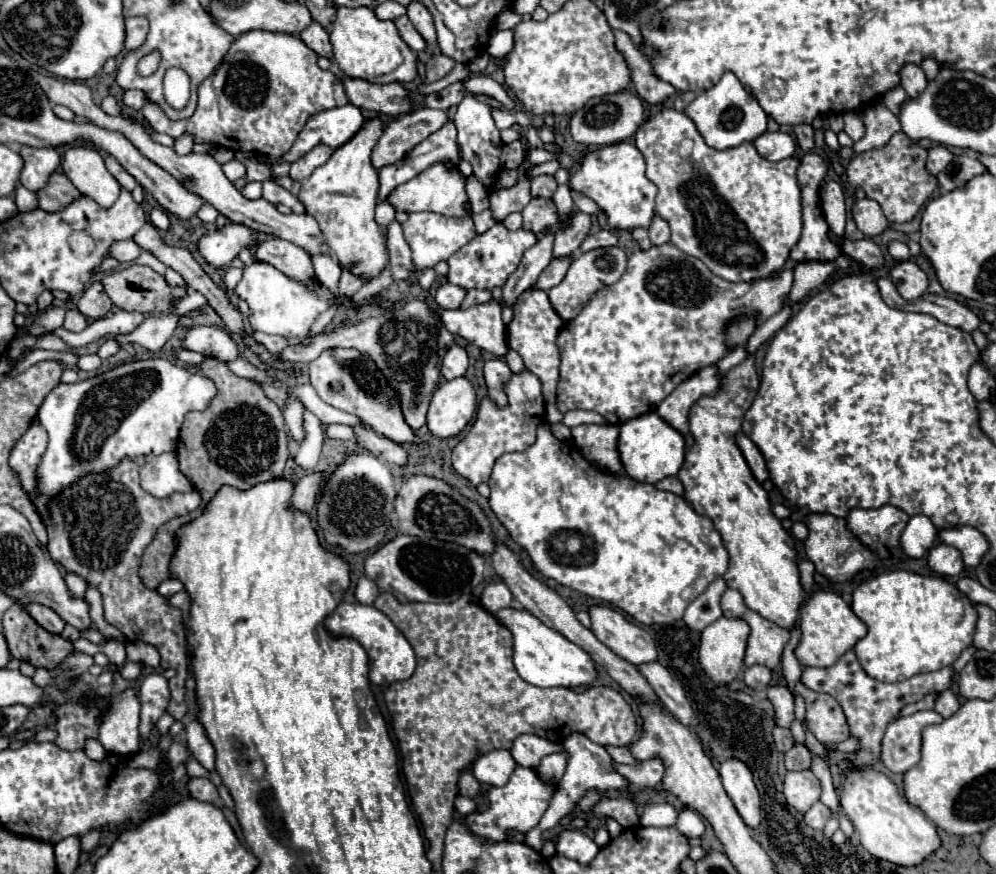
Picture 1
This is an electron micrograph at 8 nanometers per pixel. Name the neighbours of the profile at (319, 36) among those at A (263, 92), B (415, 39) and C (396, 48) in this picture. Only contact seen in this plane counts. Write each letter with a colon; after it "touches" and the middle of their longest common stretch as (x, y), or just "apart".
A: touches (307, 46)
B: apart
C: touches (331, 44)

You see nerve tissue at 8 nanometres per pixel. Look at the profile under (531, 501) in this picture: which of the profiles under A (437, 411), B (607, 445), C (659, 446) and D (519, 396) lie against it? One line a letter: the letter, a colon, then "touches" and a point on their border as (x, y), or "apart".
A: apart
B: touches (593, 463)
C: touches (639, 481)
D: touches (515, 451)

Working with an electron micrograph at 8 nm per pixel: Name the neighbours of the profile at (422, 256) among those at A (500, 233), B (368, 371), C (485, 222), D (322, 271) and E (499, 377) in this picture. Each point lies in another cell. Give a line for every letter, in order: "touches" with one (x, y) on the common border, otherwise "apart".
A: touches (462, 247)
B: apart
C: touches (474, 226)
D: apart
E: apart

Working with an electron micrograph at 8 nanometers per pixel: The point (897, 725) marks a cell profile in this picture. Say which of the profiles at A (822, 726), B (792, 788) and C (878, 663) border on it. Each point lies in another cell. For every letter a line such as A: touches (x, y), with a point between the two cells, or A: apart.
A: apart
B: apart
C: apart

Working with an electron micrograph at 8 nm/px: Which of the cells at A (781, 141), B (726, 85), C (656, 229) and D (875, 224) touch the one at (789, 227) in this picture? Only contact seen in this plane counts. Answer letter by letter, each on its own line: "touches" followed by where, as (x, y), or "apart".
A: touches (766, 158)
B: touches (704, 138)
C: touches (666, 223)
D: apart

